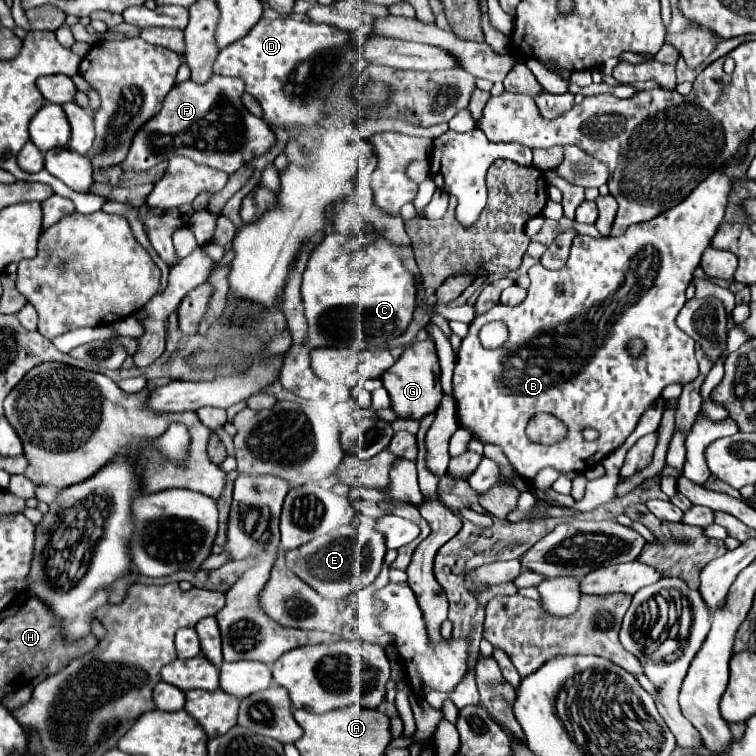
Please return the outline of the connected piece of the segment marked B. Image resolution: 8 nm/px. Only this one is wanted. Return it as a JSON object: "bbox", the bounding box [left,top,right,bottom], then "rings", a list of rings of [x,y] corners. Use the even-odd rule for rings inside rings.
{"bbox":[453,168,733,484],"rings":[[[719,168],[679,206],[649,222],[633,224],[623,236],[591,238],[577,234],[569,260],[561,270],[547,270],[541,264],[531,266],[527,298],[519,306],[495,304],[491,310],[475,316],[469,334],[461,340],[453,374],[459,424],[467,428],[475,440],[501,446],[515,472],[523,476],[523,480],[529,480],[529,484],[533,484],[535,476],[543,468],[555,468],[561,474],[587,472],[625,444],[625,440],[635,432],[641,416],[661,398],[665,386],[689,384],[699,374],[693,354],[695,340],[683,334],[675,320],[687,302],[685,290],[693,280],[693,272],[723,222],[731,182],[733,180],[723,176]],[[557,284],[563,286],[561,296],[555,292]],[[495,320],[507,326],[509,338],[501,348],[489,350],[481,344],[479,330],[483,324]],[[635,338],[645,342],[645,350],[637,358],[629,354],[629,342]],[[539,412],[549,412],[567,424],[567,440],[553,446],[531,442],[525,434],[525,426]],[[585,428],[595,428],[601,436],[595,442],[587,442],[581,434]]]}

